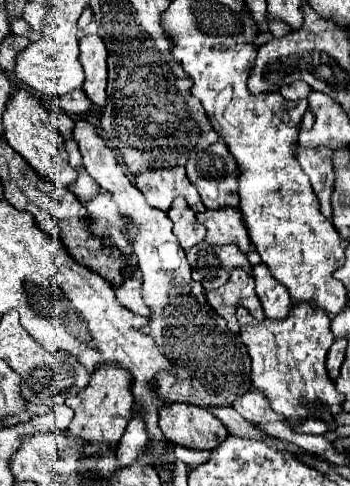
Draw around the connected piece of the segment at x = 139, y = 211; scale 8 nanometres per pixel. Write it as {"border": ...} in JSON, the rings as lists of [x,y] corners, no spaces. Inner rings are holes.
{"border":[[[77,121],[73,139],[79,143],[87,173],[101,185],[103,191],[113,195],[113,201],[119,207],[119,215],[129,219],[121,231],[129,235],[129,229],[135,229],[131,245],[133,253],[137,255],[137,267],[143,273],[141,293],[153,311],[151,321],[143,331],[155,339],[163,355],[171,357],[171,363],[177,371],[177,375],[157,375],[155,383],[159,395],[169,397],[171,401],[193,403],[199,407],[231,405],[237,397],[251,389],[249,355],[241,339],[227,329],[223,317],[219,317],[209,307],[201,285],[195,285],[191,279],[191,267],[185,251],[175,241],[171,219],[147,205],[143,193],[133,185],[129,175],[125,175],[123,165],[117,161],[117,151],[107,147],[107,143],[97,135],[97,129],[89,121]]]}

